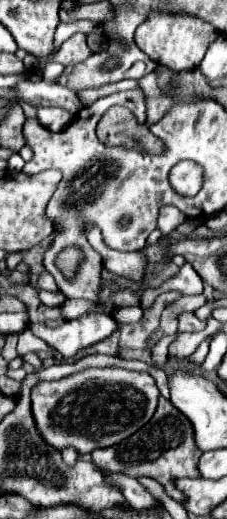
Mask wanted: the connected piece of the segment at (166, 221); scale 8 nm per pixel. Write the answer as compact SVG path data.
M166 207L164 211L160 211L158 227L162 229L164 235L170 235L170 233L176 231L176 227L182 225L184 221L186 221L186 215L180 215L180 211L176 211L176 207Z

